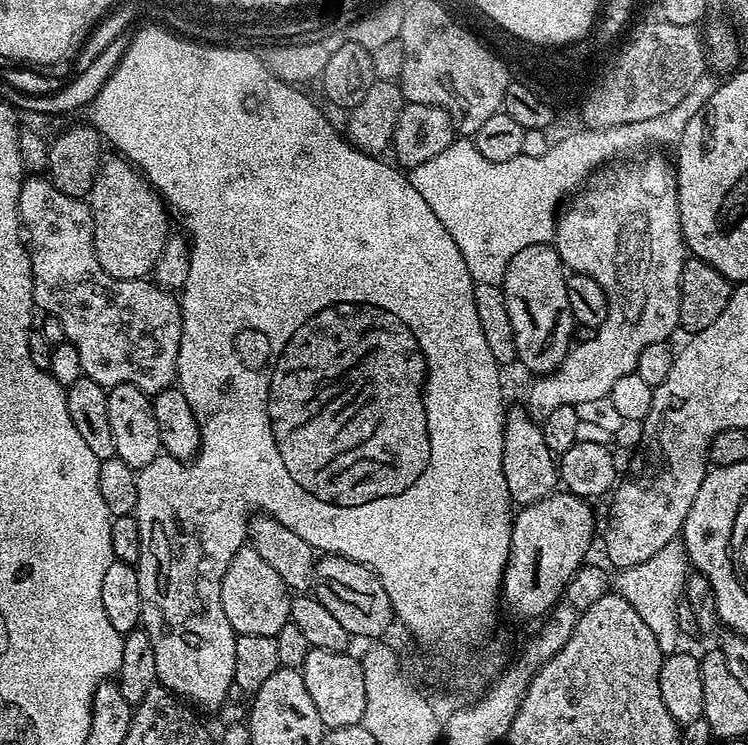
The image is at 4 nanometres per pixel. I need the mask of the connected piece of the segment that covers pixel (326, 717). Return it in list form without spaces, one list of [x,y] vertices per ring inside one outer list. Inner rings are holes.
[[[309,648],[306,662],[298,669],[325,729],[354,726],[361,723],[366,714],[366,678],[362,674],[360,660],[352,655],[351,651]]]

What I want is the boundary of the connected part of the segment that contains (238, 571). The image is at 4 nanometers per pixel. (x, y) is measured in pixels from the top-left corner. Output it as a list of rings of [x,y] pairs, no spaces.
[[[245,546],[230,558],[230,566],[226,566],[226,574],[222,578],[222,610],[226,610],[226,618],[230,618],[230,626],[237,636],[276,636],[278,630],[292,619],[291,605],[292,596],[286,582],[278,578],[277,572],[258,555],[258,550]]]

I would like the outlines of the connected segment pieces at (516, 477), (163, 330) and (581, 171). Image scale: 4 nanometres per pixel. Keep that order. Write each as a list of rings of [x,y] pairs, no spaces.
[[[509,407],[504,413],[504,441],[502,442],[502,474],[506,474],[506,490],[510,490],[513,505],[533,504],[546,498],[558,488],[558,460],[546,446],[544,429],[534,421],[527,407]]]
[[[32,174],[25,179],[22,190],[20,191],[20,197],[18,198],[18,210],[20,211],[22,235],[26,241],[28,257],[32,263],[32,303],[39,311],[41,308],[42,311],[49,312],[64,327],[63,339],[67,343],[72,344],[74,350],[78,350],[78,358],[82,358],[84,375],[89,376],[94,382],[98,382],[105,390],[119,384],[133,384],[134,386],[138,386],[138,390],[155,394],[173,387],[176,379],[178,346],[180,345],[180,335],[182,334],[179,299],[169,289],[161,288],[159,284],[148,278],[142,280],[110,278],[110,274],[106,274],[106,270],[102,270],[102,266],[96,257],[96,251],[94,250],[94,222],[92,221],[92,215],[90,214],[87,203],[83,199],[71,196],[70,194],[62,194],[62,190],[54,187],[52,181],[43,175]]]
[[[705,74],[667,114],[646,118],[646,122],[572,132],[557,144],[556,141],[549,143],[535,154],[515,156],[510,162],[490,162],[490,158],[478,154],[471,139],[457,138],[442,154],[430,158],[430,162],[414,166],[407,178],[430,205],[430,210],[434,210],[438,222],[446,226],[446,234],[454,238],[466,262],[466,270],[470,270],[472,283],[501,286],[510,258],[514,258],[518,250],[555,241],[558,209],[565,197],[575,193],[593,172],[611,165],[608,163],[615,156],[632,156],[655,144],[679,145],[686,122],[703,113],[706,102],[716,92],[716,85],[711,75]]]

